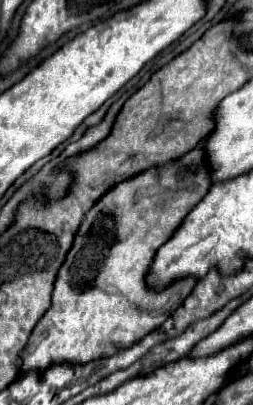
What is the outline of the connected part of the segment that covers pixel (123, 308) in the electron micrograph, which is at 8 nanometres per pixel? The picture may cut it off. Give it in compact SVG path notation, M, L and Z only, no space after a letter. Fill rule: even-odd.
M200 142L180 160L160 168L154 166L106 192L92 206L92 210L86 212L76 232L74 244L66 254L66 260L54 282L52 306L32 330L24 352L20 352L20 374L30 370L44 370L52 364L86 364L88 360L98 360L100 356L112 356L112 352L120 352L120 348L128 348L128 344L134 344L148 332L156 330L184 302L198 280L184 278L162 292L154 292L144 284L144 276L148 274L156 250L174 234L184 216L204 198L208 188L210 172L204 162L204 142Z

